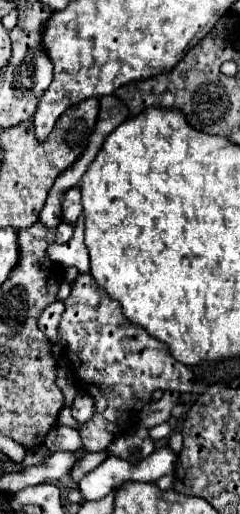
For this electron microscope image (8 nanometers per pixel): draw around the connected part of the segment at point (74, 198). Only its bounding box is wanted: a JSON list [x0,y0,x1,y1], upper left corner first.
[62,187,82,223]

